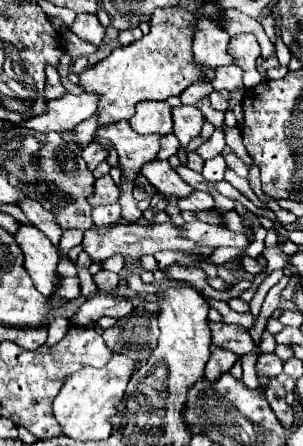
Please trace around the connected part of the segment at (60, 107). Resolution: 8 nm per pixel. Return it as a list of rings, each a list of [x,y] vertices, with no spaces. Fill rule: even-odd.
[[[65,94],[55,100],[47,100],[47,112],[43,116],[33,116],[31,120],[21,122],[19,126],[25,126],[35,132],[67,132],[73,130],[79,122],[91,118],[97,110],[97,96],[93,94]]]

